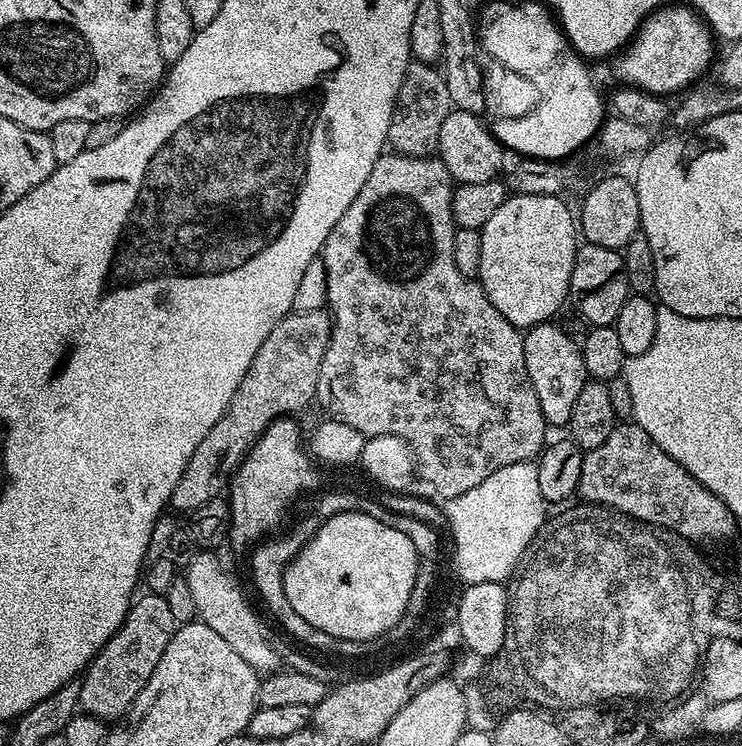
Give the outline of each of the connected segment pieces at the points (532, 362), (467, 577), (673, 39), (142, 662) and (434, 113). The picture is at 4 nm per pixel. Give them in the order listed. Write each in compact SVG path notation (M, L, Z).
M556 322L535 324L524 332L524 353L526 370L530 374L534 394L538 394L538 406L542 406L544 419L552 426L571 425L574 401L578 399L582 386L590 379L586 362L582 362L580 344L572 341Z
M531 460L514 462L514 466L502 466L502 470L494 470L494 474L486 478L486 482L474 486L474 490L466 490L466 494L458 494L447 501L446 507L448 528L452 531L452 544L456 547L456 572L464 579L465 585L478 582L504 584L516 571L526 546L530 546L546 519L542 490L538 490L538 470Z
M687 6L677 10L676 22L667 12L657 10L651 13L632 38L626 52L615 59L614 74L621 83L644 92L670 96L670 93L684 87L687 89L693 82L699 81L699 76L707 70L712 60L714 41L714 33L707 20L696 9Z
M144 594L141 600L137 599L129 608L120 629L104 643L91 664L84 669L79 681L79 711L105 722L113 722L119 716L120 719L127 717L134 698L138 698L142 686L150 682L150 674L154 674L154 666L158 666L177 627L164 596Z
M409 63L402 86L398 90L396 109L390 118L388 144L393 153L401 156L430 156L438 149L438 134L442 130L442 122L446 122L446 114L452 112L450 90L446 86L446 78L439 67Z

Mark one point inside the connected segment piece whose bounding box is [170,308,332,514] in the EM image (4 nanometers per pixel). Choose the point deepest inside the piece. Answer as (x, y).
(280, 378)

